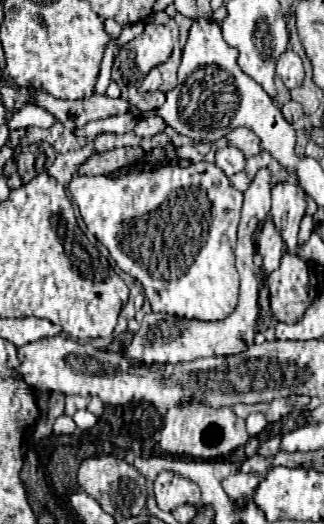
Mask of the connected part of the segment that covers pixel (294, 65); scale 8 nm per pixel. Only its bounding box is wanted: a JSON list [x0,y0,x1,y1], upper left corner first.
[276,48,304,88]

